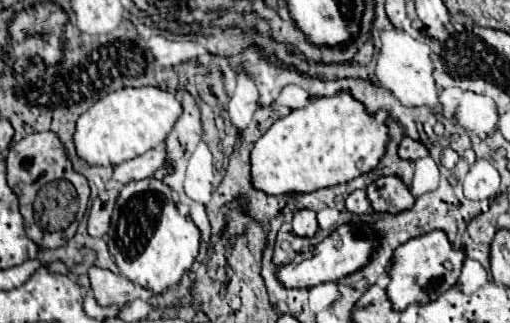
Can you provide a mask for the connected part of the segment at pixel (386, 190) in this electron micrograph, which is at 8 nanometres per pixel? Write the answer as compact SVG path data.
M381 176L367 186L367 198L375 212L399 214L413 206L415 198L397 176Z

